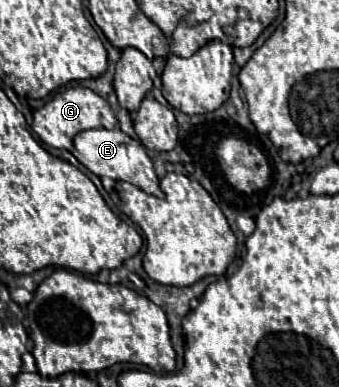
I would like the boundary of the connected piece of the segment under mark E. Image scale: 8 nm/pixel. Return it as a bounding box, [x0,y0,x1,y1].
[73,128,165,198]

